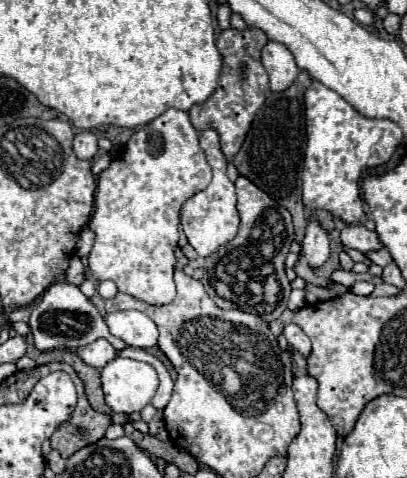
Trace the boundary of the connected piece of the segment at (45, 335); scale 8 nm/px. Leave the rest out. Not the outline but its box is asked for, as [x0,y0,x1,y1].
[31,281,129,351]

